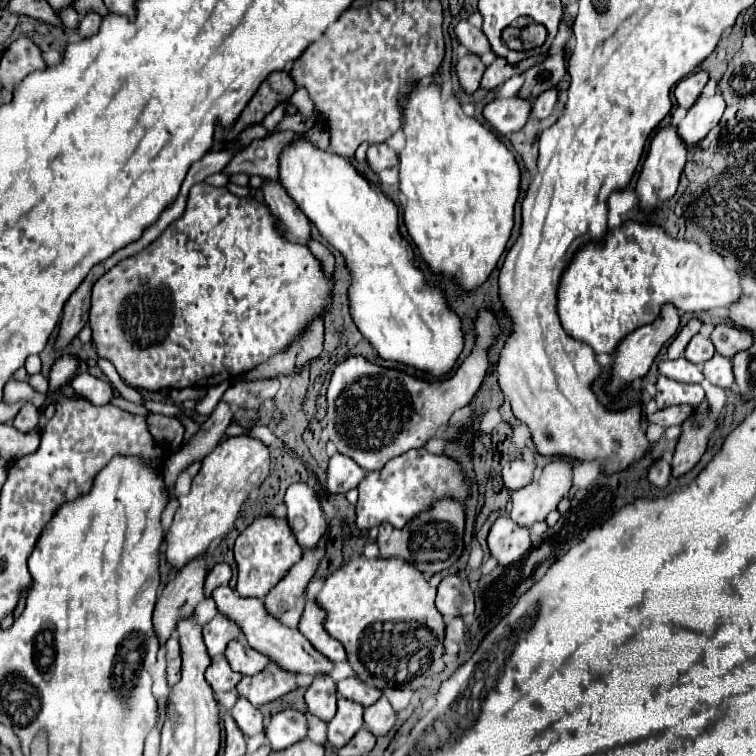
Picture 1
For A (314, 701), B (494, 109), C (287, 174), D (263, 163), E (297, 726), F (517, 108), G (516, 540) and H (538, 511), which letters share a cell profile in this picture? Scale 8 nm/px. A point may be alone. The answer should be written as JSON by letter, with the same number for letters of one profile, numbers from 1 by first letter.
{"A":1,"B":2,"C":3,"D":4,"E":5,"F":2,"G":6,"H":7}

